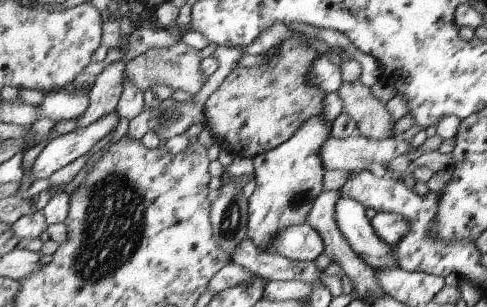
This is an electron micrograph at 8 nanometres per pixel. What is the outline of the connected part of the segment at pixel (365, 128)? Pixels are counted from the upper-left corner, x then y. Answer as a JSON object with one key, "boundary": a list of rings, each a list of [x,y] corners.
{"boundary":[[[360,80],[354,84],[342,84],[336,92],[342,100],[342,110],[354,118],[354,132],[368,140],[390,140],[394,138],[390,114],[382,110],[380,100],[372,98],[370,88],[362,86]]]}

